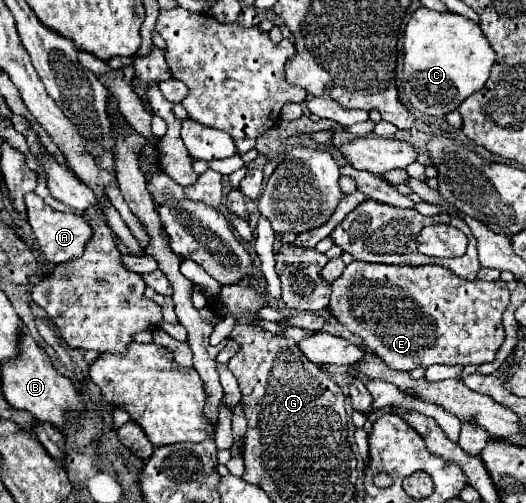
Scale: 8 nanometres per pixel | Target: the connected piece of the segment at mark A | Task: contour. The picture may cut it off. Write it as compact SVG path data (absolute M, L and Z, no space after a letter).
M34 192L26 194L24 202L26 202L26 210L28 210L28 224L32 226L32 232L36 236L38 248L46 256L48 262L62 264L62 262L70 262L70 260L82 256L88 240L92 238L92 228L82 216L56 212L40 196L36 196Z

